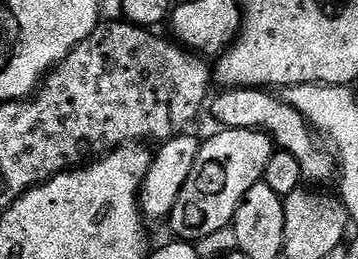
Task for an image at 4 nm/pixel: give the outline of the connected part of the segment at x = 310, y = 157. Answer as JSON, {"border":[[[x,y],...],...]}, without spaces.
{"border":[[[231,88],[218,91],[218,93],[218,96],[216,93],[212,97],[211,108],[213,104],[213,116],[221,123],[218,125],[222,129],[247,130],[252,128],[265,132],[273,139],[274,145],[280,151],[295,154],[296,160],[299,161],[301,175],[310,185],[325,186],[321,184],[327,183],[332,176],[334,179],[338,175],[336,155],[326,147],[322,137],[313,131],[313,127],[305,121],[303,114],[299,114],[297,108],[286,104],[280,95],[270,94],[259,88]]]}

